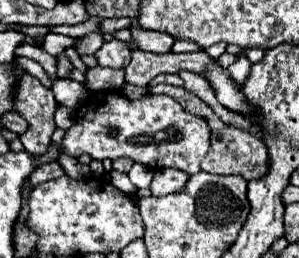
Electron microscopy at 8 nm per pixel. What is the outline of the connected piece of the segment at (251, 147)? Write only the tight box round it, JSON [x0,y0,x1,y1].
[148,84,268,180]

